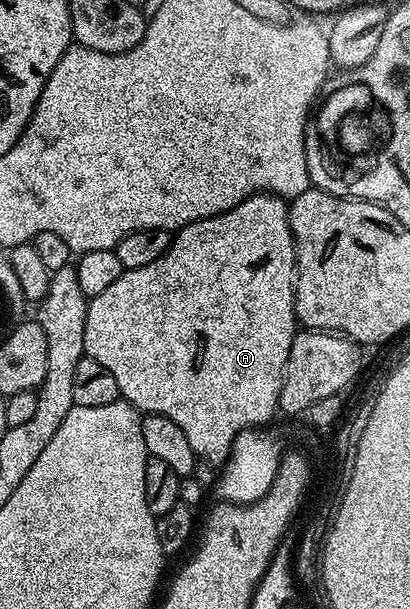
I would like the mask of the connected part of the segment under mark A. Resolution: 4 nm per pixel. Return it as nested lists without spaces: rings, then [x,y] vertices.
[[[257,194],[222,214],[190,222],[173,235],[172,245],[168,247],[166,254],[162,254],[162,258],[154,258],[150,266],[121,271],[118,282],[112,283],[107,290],[102,290],[102,294],[91,297],[86,314],[84,351],[87,356],[94,358],[94,362],[106,366],[106,370],[114,374],[114,382],[118,382],[121,397],[133,405],[137,412],[168,416],[170,422],[178,422],[178,426],[182,426],[182,434],[186,434],[187,440],[190,441],[190,450],[194,450],[197,458],[213,466],[223,466],[231,454],[236,435],[248,429],[259,429],[268,424],[266,422],[272,415],[277,415],[284,367],[290,358],[290,346],[297,331],[296,243],[288,221],[288,204],[279,196]]]

